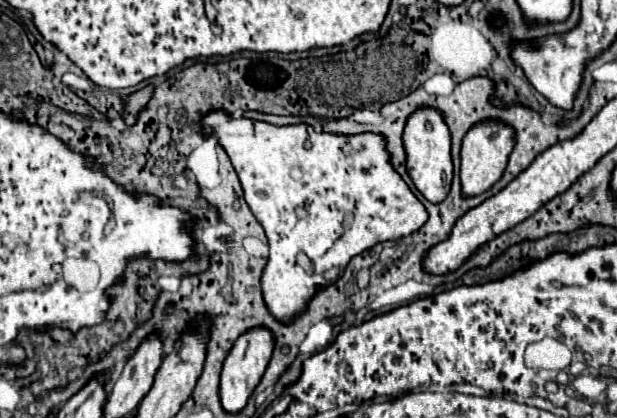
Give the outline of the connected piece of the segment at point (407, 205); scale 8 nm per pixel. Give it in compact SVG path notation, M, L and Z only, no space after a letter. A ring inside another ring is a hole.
M222 110L206 114L202 118L202 130L204 134L212 132L212 136L218 136L238 172L246 202L266 232L270 256L260 280L262 296L270 314L282 324L292 324L320 288L334 284L344 274L354 256L380 242L406 238L428 220L424 206L392 168L386 142L380 134L366 132L358 136L338 136L316 132L312 126L304 124L272 126L248 118L234 120ZM298 254L306 254L310 264L298 264Z

